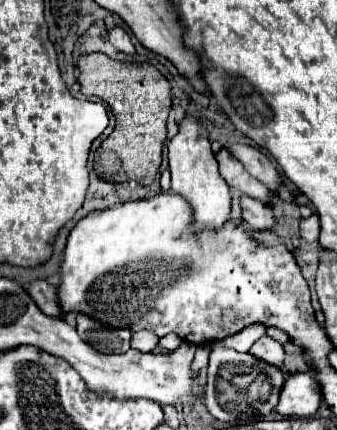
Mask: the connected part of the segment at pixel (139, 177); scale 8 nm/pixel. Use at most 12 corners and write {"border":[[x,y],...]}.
{"border":[[79,58],[79,84],[115,128],[95,152],[107,182],[149,186],[161,166],[169,80],[151,64]]}

